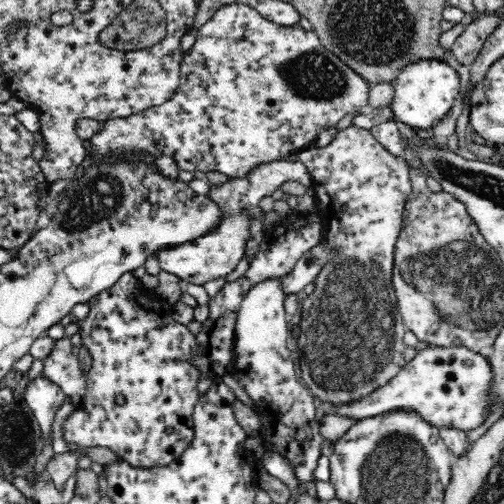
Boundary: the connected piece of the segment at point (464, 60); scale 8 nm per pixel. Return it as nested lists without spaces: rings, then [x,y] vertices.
[[[487,14],[476,18],[469,17],[460,36],[452,43],[451,52],[460,64],[470,66],[480,54],[484,43],[500,26],[502,19],[497,14]]]

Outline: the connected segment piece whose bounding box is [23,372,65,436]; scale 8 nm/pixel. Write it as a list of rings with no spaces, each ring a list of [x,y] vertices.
[[[42,372],[36,378],[29,378],[23,397],[38,419],[43,436],[50,436],[54,414],[64,402],[64,391]]]

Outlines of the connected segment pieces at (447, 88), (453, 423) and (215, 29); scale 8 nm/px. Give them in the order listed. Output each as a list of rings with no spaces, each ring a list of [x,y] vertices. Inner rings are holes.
[[[444,59],[412,62],[404,66],[392,83],[395,90],[390,102],[393,118],[417,130],[435,127],[452,108],[456,96],[460,93],[460,75]]]
[[[462,346],[448,348],[430,347],[422,350],[404,365],[399,373],[378,390],[348,404],[333,404],[316,400],[324,415],[370,418],[392,410],[412,410],[431,425],[460,430],[474,430],[488,418],[486,390],[492,380],[492,367],[485,353],[476,353]]]
[[[228,4],[222,6],[220,9],[216,10],[214,14],[212,14],[212,18],[208,20],[208,22],[204,22],[198,29],[195,43],[188,50],[188,52],[184,53],[182,56],[182,60],[180,60],[180,80],[178,82],[178,86],[176,86],[176,90],[174,90],[174,94],[164,104],[160,104],[160,106],[150,107],[146,110],[139,111],[138,114],[131,114],[126,118],[114,118],[106,121],[100,121],[100,126],[96,132],[96,134],[92,135],[92,138],[89,138],[90,146],[91,146],[91,158],[93,161],[110,161],[110,160],[122,160],[122,158],[138,158],[138,156],[143,156],[143,158],[160,158],[160,157],[170,157],[176,161],[176,165],[178,165],[178,169],[185,170],[186,172],[190,172],[194,174],[197,170],[200,172],[208,172],[208,171],[216,171],[221,172],[222,174],[228,176],[230,179],[243,179],[249,172],[252,172],[258,165],[263,165],[269,162],[279,161],[284,158],[288,158],[289,155],[293,153],[298,153],[299,151],[305,151],[312,146],[315,146],[316,141],[318,140],[318,136],[320,136],[320,132],[324,132],[324,130],[328,130],[329,128],[334,128],[339,120],[342,120],[344,116],[348,116],[350,114],[351,118],[363,112],[363,110],[367,110],[369,108],[369,90],[371,87],[371,83],[368,82],[365,78],[362,78],[351,66],[348,66],[341,58],[338,58],[333,52],[330,52],[318,38],[318,35],[314,32],[314,30],[305,30],[300,27],[298,24],[294,24],[294,26],[282,26],[276,24],[275,22],[270,22],[268,19],[262,18],[260,13],[253,9],[251,5],[246,4]]]

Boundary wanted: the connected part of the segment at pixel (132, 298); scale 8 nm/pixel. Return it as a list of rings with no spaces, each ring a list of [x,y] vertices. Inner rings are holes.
[[[133,272],[124,274],[115,286],[108,288],[93,296],[87,302],[90,307],[89,315],[85,320],[77,321],[73,318],[73,325],[80,325],[82,332],[82,346],[86,347],[91,353],[93,361],[91,367],[86,371],[86,394],[84,402],[80,408],[74,408],[72,414],[61,425],[61,433],[64,439],[64,443],[68,446],[70,444],[77,445],[77,448],[85,448],[86,446],[106,446],[110,448],[118,457],[123,458],[126,462],[129,462],[132,466],[136,467],[159,467],[170,464],[172,460],[176,460],[184,450],[188,448],[189,442],[192,442],[194,438],[193,433],[193,420],[192,413],[194,412],[194,405],[198,402],[200,392],[196,389],[198,384],[198,378],[200,378],[200,371],[196,369],[194,363],[192,363],[192,355],[198,355],[201,350],[200,346],[197,346],[194,334],[191,334],[186,328],[186,325],[176,322],[173,317],[174,309],[173,305],[168,304],[166,299],[158,296],[157,292],[152,292],[152,289],[142,290],[141,280],[134,278]],[[116,394],[124,394],[126,396],[126,403],[123,406],[116,404]]]

